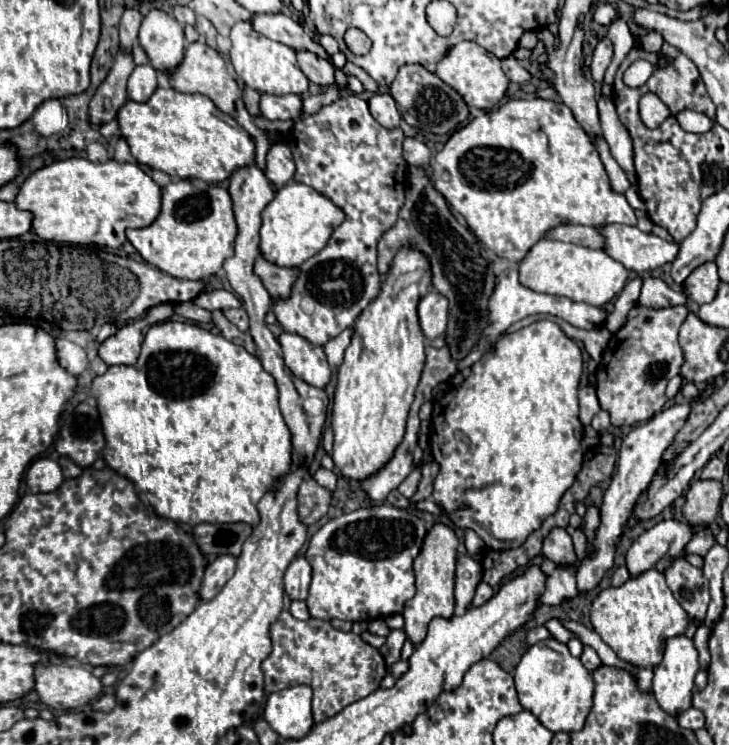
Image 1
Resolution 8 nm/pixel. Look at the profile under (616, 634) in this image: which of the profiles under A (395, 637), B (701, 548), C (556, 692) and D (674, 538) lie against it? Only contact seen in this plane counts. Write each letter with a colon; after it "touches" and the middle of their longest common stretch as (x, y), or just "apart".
A: apart
B: apart
C: apart
D: touches (648, 570)

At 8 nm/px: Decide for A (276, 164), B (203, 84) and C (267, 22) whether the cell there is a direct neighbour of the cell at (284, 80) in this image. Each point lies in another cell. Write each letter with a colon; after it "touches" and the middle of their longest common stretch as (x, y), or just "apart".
A: apart
B: touches (232, 69)
C: touches (271, 38)

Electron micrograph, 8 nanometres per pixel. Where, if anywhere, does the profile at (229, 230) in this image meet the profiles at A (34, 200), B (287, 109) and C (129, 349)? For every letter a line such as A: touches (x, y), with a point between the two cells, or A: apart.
A: touches (152, 222)
B: apart
C: apart

